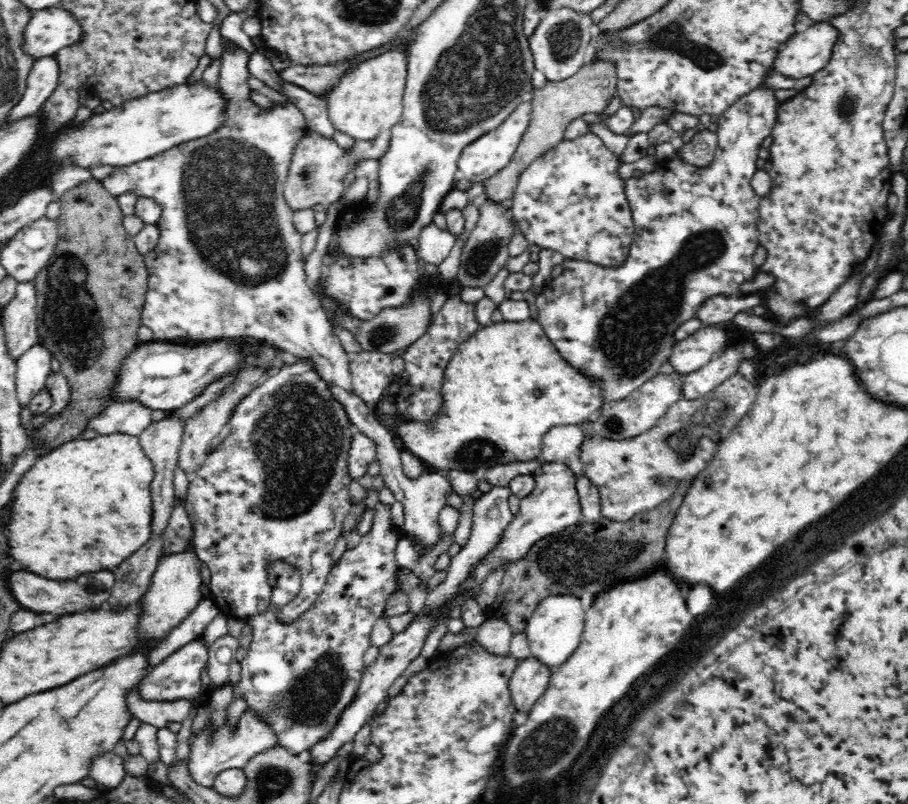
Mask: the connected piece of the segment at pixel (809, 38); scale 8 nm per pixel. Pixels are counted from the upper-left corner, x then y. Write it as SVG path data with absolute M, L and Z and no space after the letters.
M814 23L781 44L771 69L795 79L810 76L830 62L838 40L838 29L830 23Z

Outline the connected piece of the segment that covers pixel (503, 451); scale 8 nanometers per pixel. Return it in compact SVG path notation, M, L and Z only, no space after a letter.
M532 317L520 322L501 321L498 323L487 324L485 327L480 328L472 338L468 338L466 342L462 342L458 346L453 357L448 362L446 370L444 370L445 382L442 387L442 411L438 412L438 416L430 422L409 422L402 423L396 426L398 436L404 443L405 449L414 453L423 462L431 464L441 470L443 473L447 469L467 470L475 471L477 473L483 473L492 466L498 466L498 464L512 464L512 462L522 462L522 460L534 460L538 458L542 460L540 452L542 452L542 438L544 434L554 428L554 426L566 426L566 424L574 424L582 426L587 421L591 421L603 409L602 402L602 389L600 389L599 383L595 382L588 375L580 373L580 370L576 367L572 367L570 363L566 363L564 357L558 354L558 349L554 347L552 341L544 333L542 325Z

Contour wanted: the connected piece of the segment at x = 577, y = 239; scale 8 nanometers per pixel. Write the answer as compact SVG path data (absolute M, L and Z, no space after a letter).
M592 132L583 135L578 139L562 140L555 148L548 150L546 154L542 154L541 157L536 158L534 162L531 162L530 166L522 172L514 194L508 203L513 220L517 223L519 231L524 234L526 241L529 244L538 245L541 249L554 250L555 252L564 255L566 259L592 262L598 266L605 266L606 268L614 268L614 266L620 266L622 262L626 262L628 252L630 252L630 246L634 241L635 226L632 218L632 211L629 207L629 202L627 201L625 193L626 181L618 175L618 168L620 168L621 164L622 162L620 162L619 156L610 152L602 140Z

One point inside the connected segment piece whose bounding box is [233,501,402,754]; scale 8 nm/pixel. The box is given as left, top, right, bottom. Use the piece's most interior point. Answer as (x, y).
(298, 678)

